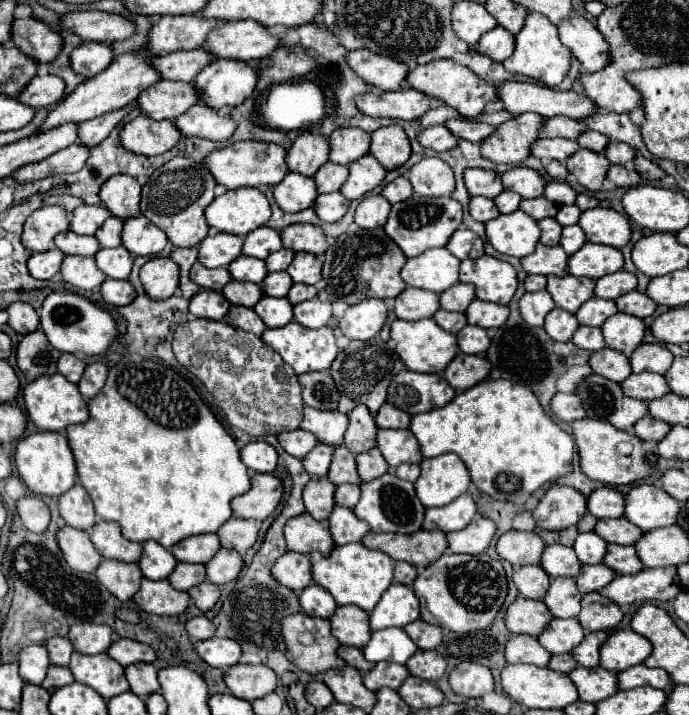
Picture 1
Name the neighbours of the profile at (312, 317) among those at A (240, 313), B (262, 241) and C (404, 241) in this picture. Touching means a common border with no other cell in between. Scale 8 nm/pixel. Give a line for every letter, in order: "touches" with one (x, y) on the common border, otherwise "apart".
A: apart
B: apart
C: apart

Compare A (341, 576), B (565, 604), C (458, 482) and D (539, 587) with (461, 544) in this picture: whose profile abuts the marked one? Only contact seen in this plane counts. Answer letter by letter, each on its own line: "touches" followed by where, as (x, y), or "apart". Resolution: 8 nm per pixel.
A: apart
B: apart
C: apart
D: apart

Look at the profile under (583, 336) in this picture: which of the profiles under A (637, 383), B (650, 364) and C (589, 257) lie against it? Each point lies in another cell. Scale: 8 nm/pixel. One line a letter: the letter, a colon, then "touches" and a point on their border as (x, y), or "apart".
A: apart
B: apart
C: apart

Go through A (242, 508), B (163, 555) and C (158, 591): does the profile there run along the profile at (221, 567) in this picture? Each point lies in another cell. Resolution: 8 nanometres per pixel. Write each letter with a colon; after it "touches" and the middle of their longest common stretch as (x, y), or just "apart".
A: apart
B: apart
C: apart

